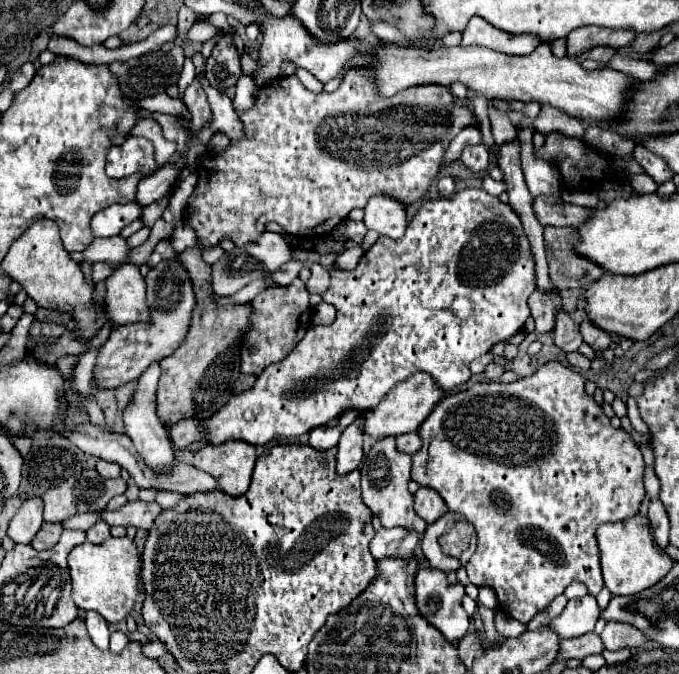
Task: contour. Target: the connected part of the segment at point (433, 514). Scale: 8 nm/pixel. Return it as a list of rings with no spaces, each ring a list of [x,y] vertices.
[[[424,486],[424,488],[420,488],[420,490],[414,494],[414,510],[416,510],[416,514],[418,514],[424,522],[432,524],[432,522],[436,522],[440,516],[444,516],[444,512],[448,512],[448,506],[446,506],[446,502],[442,500],[442,496],[440,496],[436,490]]]

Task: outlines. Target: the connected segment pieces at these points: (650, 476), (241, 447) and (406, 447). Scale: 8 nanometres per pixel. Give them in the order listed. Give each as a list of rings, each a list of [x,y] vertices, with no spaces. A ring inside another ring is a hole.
[[[646,468],[644,484],[646,484],[646,494],[648,494],[648,498],[650,498],[650,500],[656,500],[656,498],[658,498],[658,494],[660,494],[660,482],[658,482],[658,478],[656,478],[654,470]]]
[[[242,440],[208,444],[194,452],[192,464],[198,470],[212,474],[220,490],[224,490],[230,496],[240,496],[248,490],[248,484],[252,482],[256,448]]]
[[[410,432],[410,434],[402,434],[396,438],[396,444],[398,444],[398,450],[406,452],[406,454],[416,454],[416,450],[420,450],[420,444],[422,444],[422,438],[418,432]]]

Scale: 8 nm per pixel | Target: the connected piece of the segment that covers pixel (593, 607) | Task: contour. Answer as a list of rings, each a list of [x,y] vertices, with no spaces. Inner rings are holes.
[[[588,594],[578,600],[568,600],[564,612],[558,618],[546,622],[546,626],[554,628],[560,638],[576,638],[586,632],[592,632],[598,616],[600,608],[596,604],[596,598]]]

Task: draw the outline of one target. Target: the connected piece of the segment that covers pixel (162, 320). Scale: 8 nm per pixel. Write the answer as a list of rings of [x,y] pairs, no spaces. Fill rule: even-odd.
[[[178,256],[162,260],[158,266],[150,268],[146,274],[146,302],[150,308],[150,322],[116,326],[110,338],[104,342],[94,366],[94,380],[102,388],[114,390],[130,380],[138,380],[152,362],[160,362],[168,354],[174,354],[188,336],[196,296],[190,274]]]

